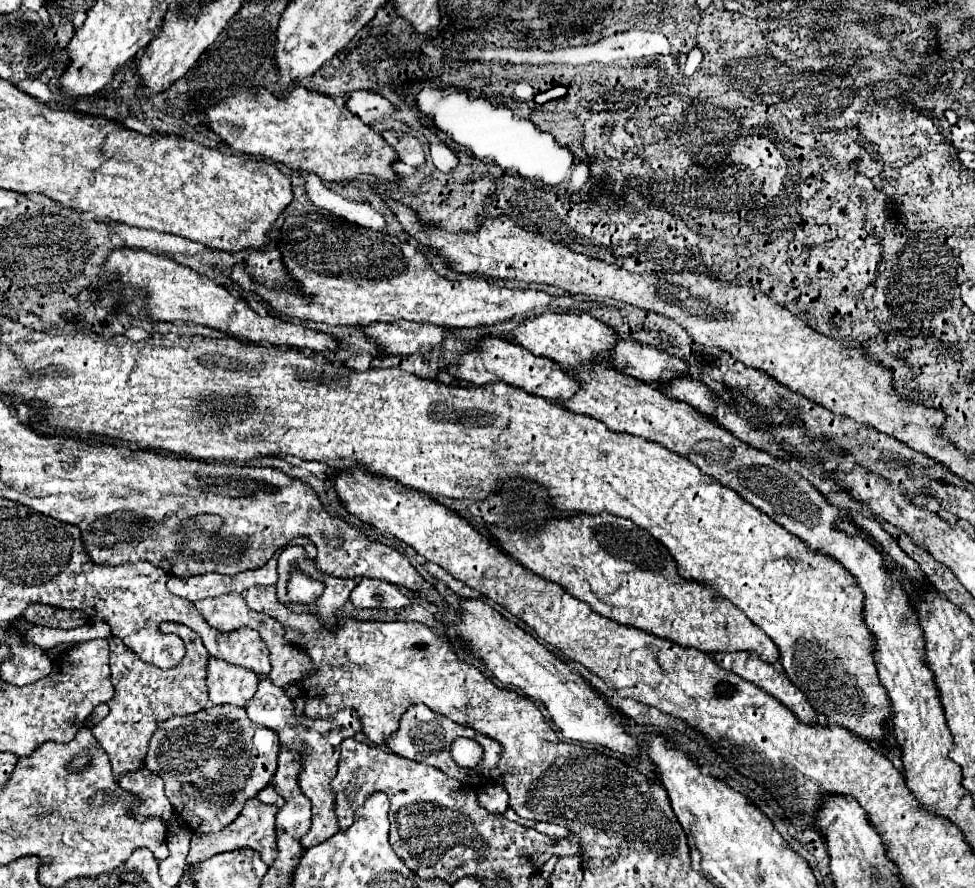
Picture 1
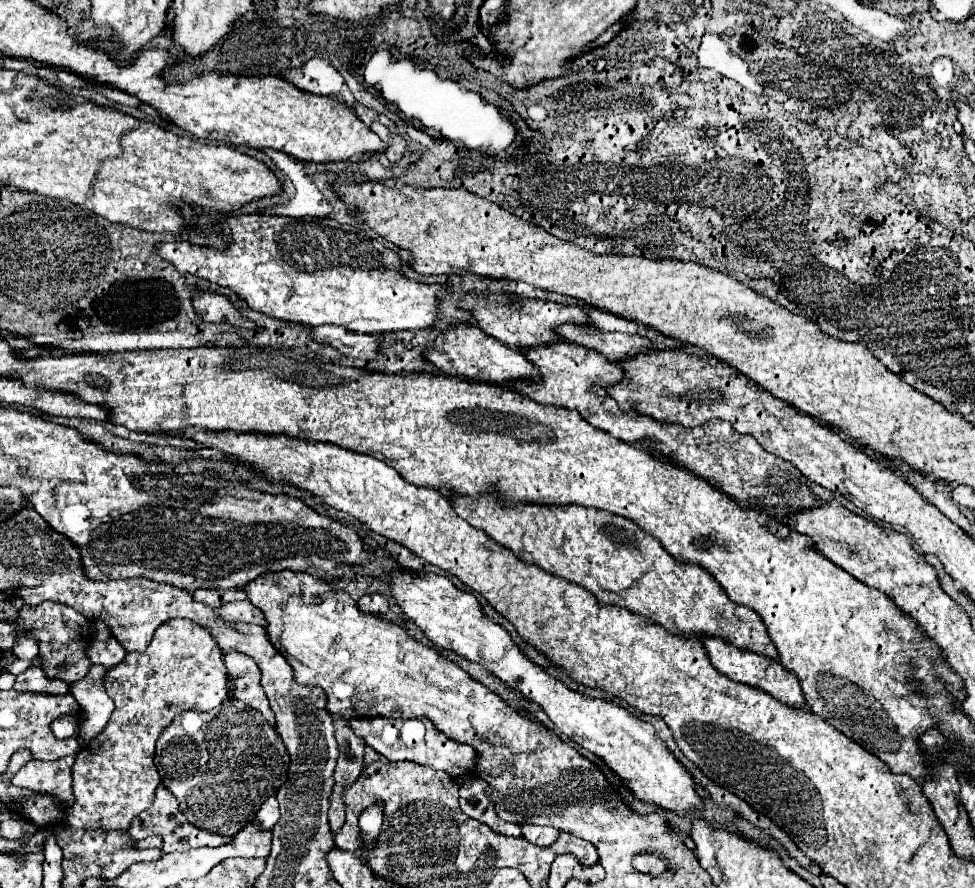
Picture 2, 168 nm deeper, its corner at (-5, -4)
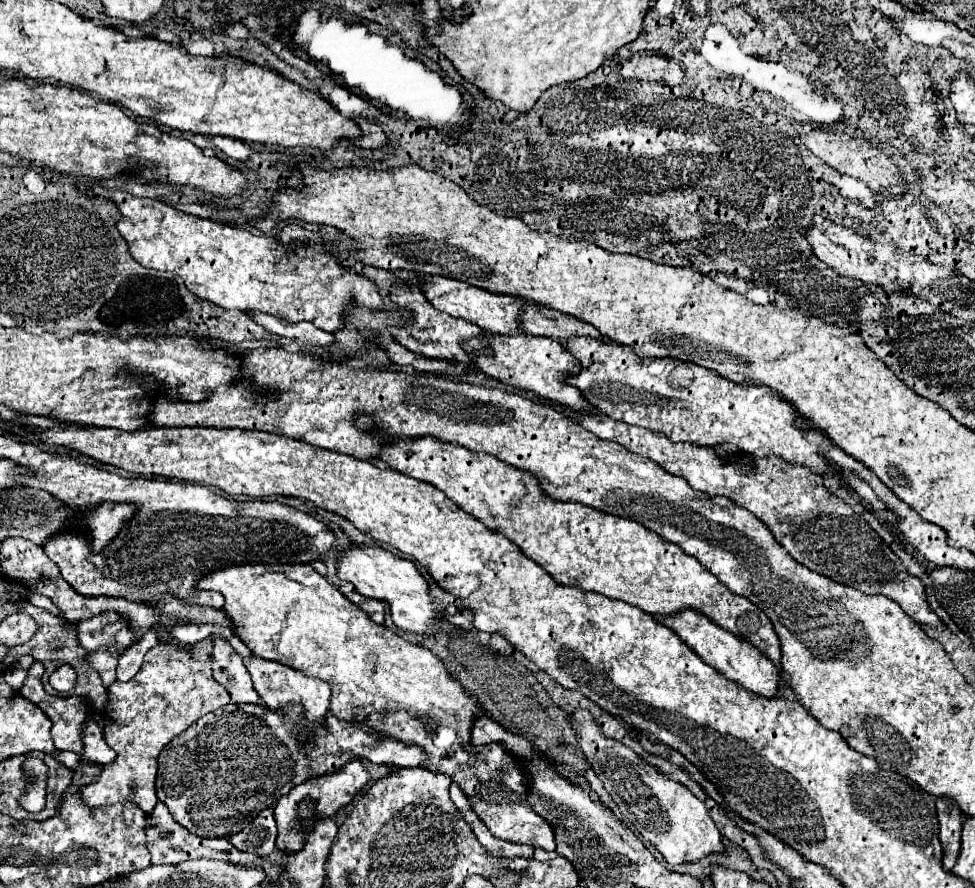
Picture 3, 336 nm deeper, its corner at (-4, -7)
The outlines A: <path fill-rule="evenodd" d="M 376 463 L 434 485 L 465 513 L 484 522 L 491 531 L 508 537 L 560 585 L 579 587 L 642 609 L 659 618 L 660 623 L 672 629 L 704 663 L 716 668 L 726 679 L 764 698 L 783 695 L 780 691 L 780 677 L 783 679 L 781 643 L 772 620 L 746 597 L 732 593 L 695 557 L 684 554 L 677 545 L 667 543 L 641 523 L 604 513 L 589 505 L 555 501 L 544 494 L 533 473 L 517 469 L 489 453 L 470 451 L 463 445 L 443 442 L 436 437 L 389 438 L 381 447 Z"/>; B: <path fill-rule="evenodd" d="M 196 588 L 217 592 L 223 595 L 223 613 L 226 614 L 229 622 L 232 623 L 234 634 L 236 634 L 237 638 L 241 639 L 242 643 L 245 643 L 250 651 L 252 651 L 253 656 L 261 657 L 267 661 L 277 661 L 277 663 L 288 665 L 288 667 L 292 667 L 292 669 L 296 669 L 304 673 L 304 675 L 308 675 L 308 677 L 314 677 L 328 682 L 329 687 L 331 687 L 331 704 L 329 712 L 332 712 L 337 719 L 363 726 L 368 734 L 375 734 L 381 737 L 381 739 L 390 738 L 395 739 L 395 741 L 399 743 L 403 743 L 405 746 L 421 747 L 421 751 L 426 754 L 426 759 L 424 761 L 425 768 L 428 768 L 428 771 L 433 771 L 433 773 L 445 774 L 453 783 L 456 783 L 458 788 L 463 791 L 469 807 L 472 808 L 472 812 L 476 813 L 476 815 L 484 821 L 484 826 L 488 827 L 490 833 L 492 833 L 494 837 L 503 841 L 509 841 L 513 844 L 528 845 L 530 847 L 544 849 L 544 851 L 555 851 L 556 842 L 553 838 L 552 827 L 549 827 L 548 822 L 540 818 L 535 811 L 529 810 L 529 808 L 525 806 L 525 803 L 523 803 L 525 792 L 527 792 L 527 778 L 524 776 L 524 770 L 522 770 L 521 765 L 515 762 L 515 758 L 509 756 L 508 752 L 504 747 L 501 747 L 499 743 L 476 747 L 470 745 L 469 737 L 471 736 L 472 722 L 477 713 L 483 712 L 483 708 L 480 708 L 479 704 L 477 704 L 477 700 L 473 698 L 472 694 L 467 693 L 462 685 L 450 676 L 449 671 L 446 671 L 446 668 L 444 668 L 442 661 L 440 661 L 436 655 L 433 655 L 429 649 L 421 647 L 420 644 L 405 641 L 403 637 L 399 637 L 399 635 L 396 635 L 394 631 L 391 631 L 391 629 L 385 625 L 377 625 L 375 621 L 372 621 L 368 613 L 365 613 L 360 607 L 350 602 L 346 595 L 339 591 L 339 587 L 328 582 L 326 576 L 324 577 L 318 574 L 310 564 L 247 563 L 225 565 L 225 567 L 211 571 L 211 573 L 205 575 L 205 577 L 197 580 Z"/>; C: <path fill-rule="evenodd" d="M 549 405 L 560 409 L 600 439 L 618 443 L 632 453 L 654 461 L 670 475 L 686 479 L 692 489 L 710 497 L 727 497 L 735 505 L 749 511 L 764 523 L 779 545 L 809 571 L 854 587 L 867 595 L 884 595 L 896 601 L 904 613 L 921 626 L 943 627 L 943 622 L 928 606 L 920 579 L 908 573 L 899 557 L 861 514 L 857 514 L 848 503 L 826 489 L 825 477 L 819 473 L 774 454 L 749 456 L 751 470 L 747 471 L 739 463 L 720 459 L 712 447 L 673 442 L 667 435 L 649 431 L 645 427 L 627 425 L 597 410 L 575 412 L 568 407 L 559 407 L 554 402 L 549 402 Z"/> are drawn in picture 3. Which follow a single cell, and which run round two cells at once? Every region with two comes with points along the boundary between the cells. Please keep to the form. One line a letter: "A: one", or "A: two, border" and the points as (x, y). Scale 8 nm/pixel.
A: two, border (659, 618), (683, 608), (695, 608), (706, 614), (717, 624), (748, 640), (779, 667)
B: one
C: one

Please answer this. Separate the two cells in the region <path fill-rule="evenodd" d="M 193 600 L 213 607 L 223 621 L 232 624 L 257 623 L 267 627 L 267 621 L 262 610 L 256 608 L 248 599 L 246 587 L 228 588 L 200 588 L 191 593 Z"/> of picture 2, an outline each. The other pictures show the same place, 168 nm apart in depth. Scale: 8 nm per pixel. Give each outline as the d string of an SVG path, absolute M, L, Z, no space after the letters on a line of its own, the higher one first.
M246 587L228 588L221 590L219 588L200 588L191 593L193 600L203 603L210 607L229 602L243 601L248 599L248 591Z
M249 599L243 601L229 602L213 607L223 621L232 624L257 623L257 625L267 627L267 621L262 610L256 608Z

